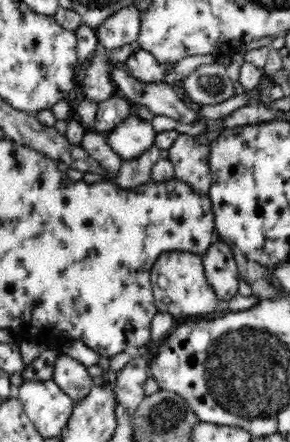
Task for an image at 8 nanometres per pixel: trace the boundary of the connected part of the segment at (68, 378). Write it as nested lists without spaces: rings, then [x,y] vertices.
[[[60,353],[54,363],[53,382],[74,400],[82,400],[95,387],[94,380],[87,373],[87,367],[72,357]]]

